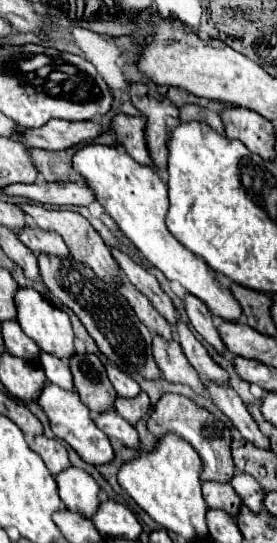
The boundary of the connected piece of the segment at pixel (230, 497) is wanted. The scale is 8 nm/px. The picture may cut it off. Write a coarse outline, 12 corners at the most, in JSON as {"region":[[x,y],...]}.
{"region":[[202,483],[210,509],[236,517],[242,499],[230,483]]}

